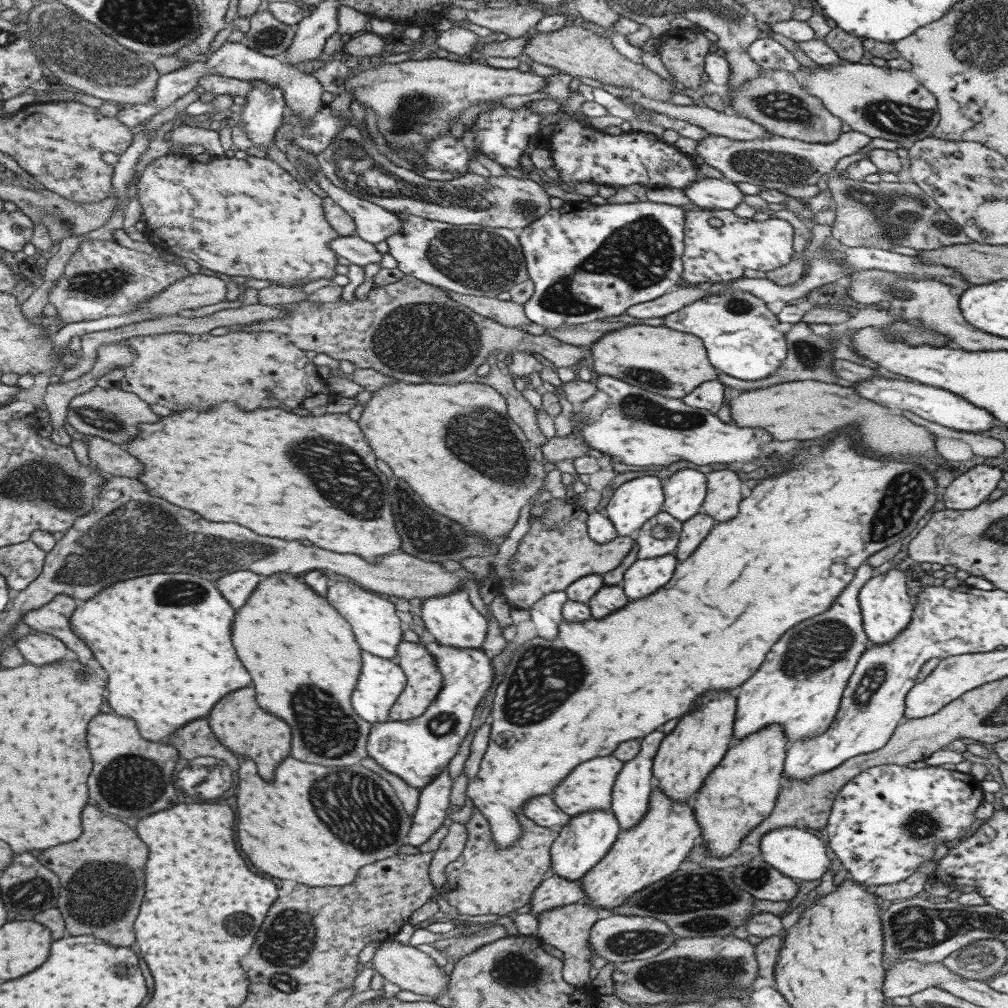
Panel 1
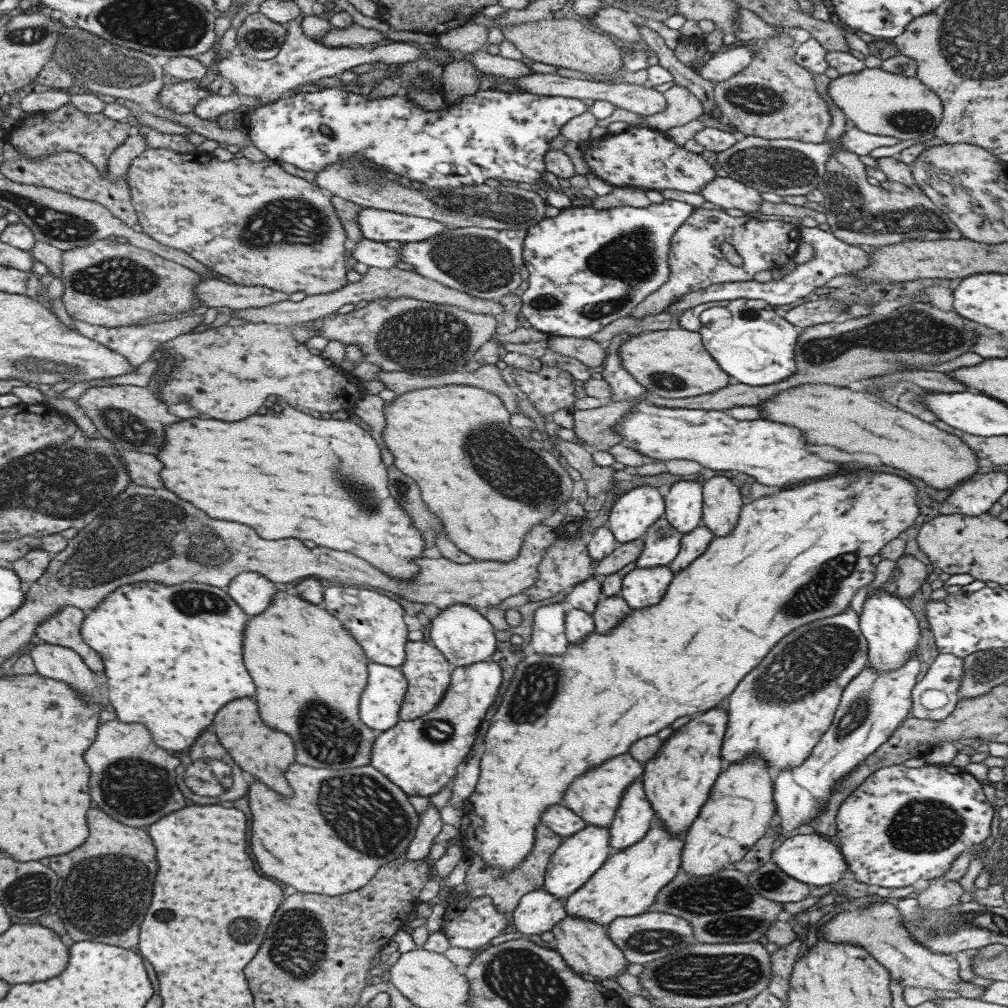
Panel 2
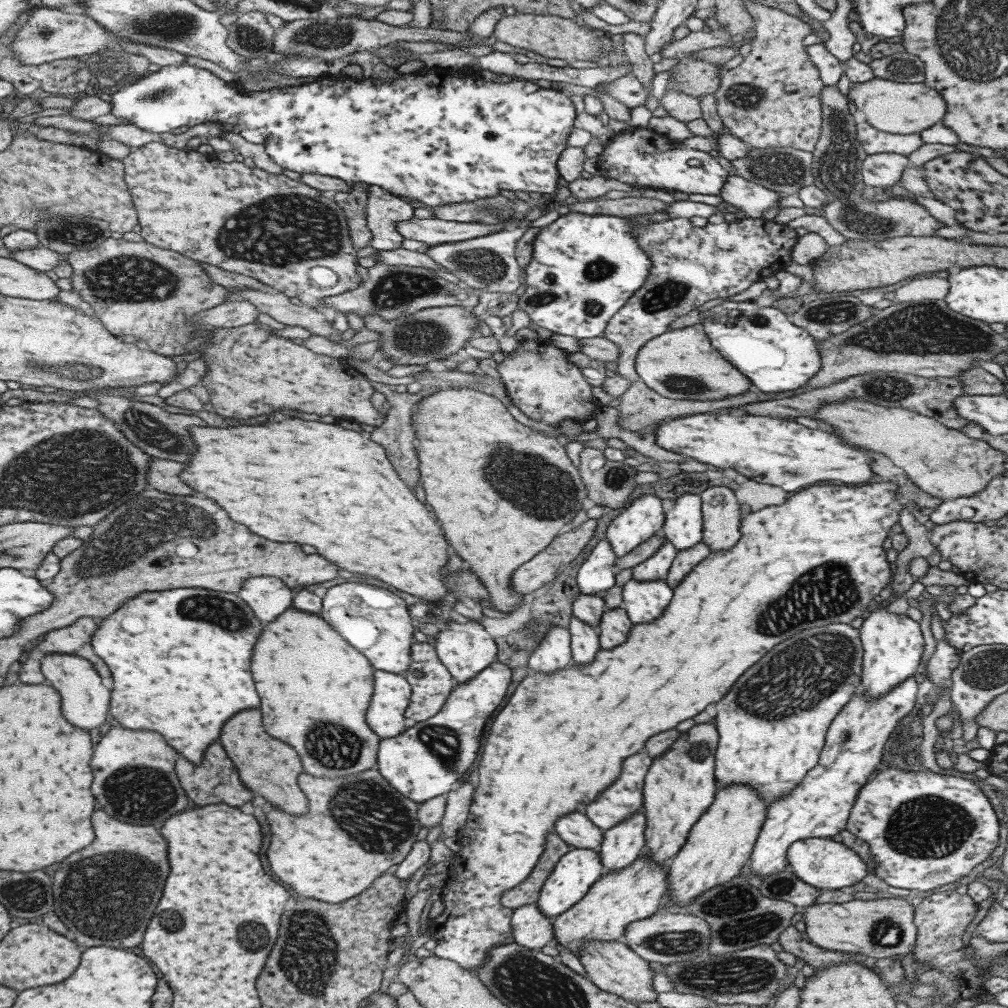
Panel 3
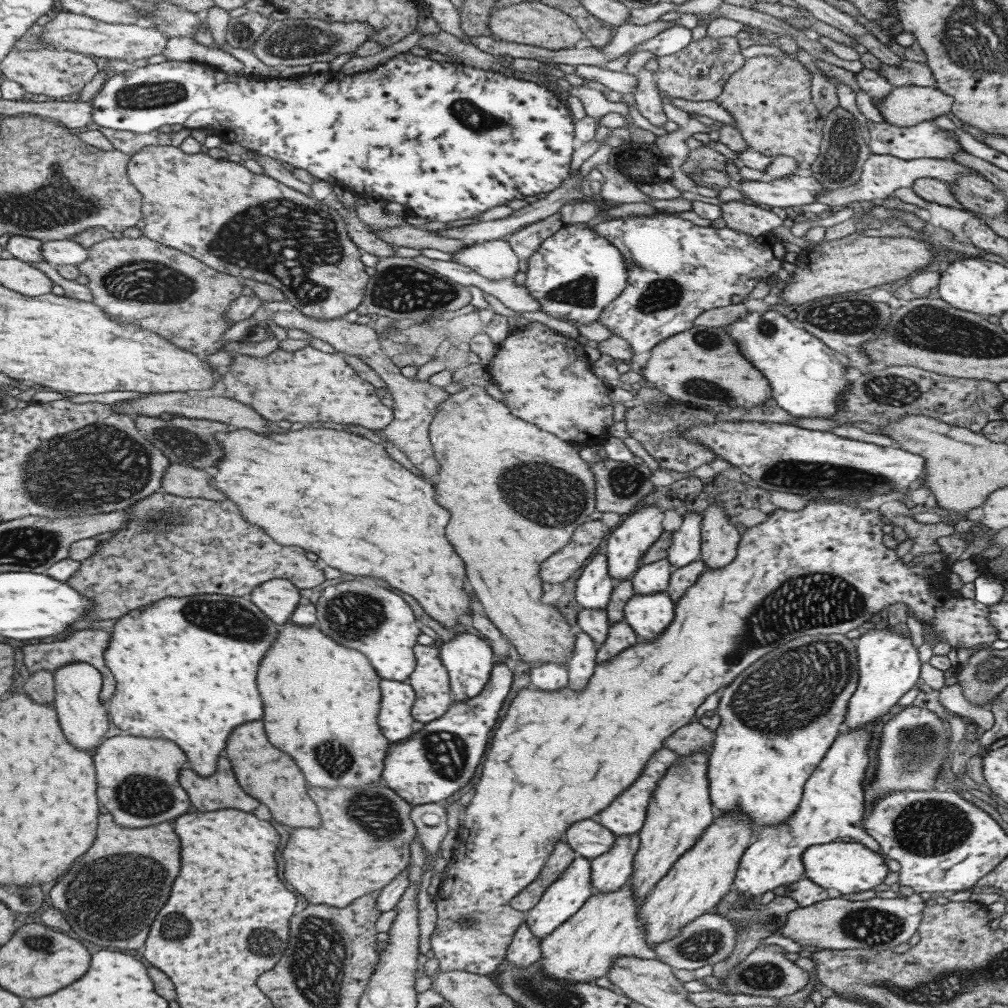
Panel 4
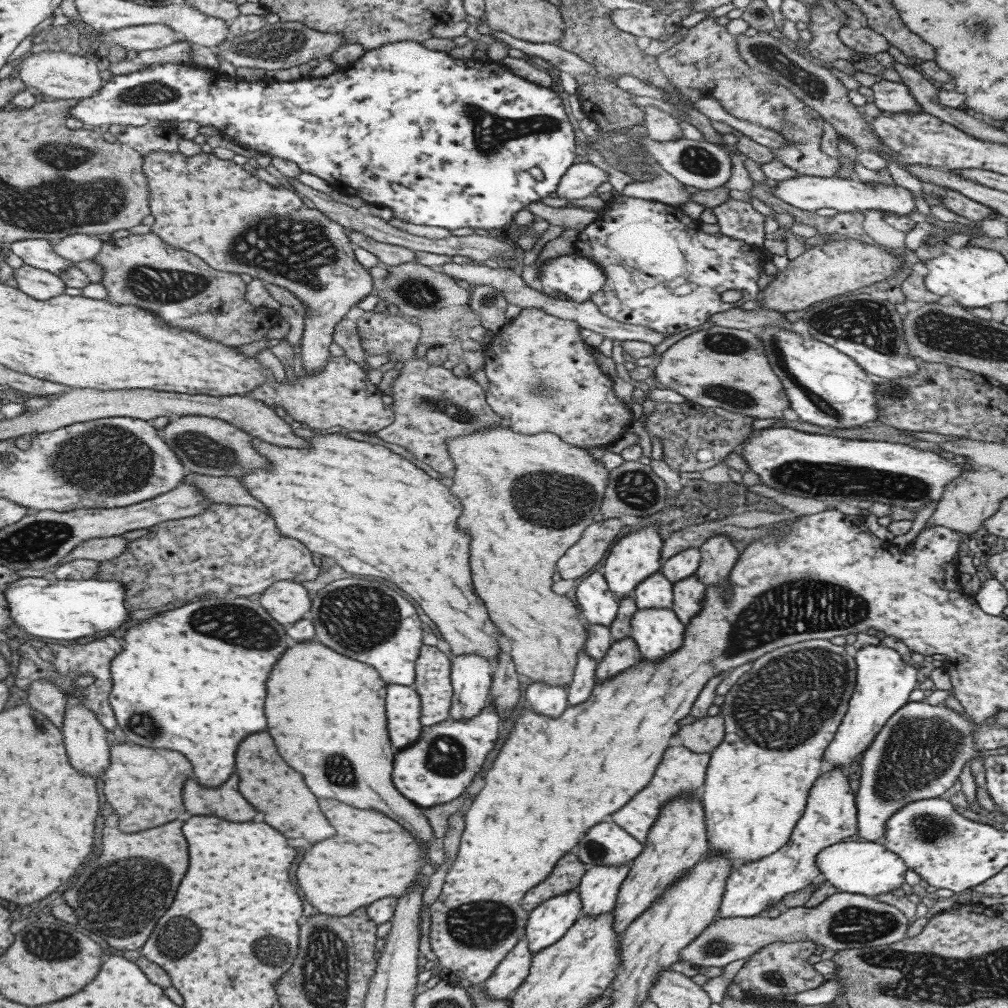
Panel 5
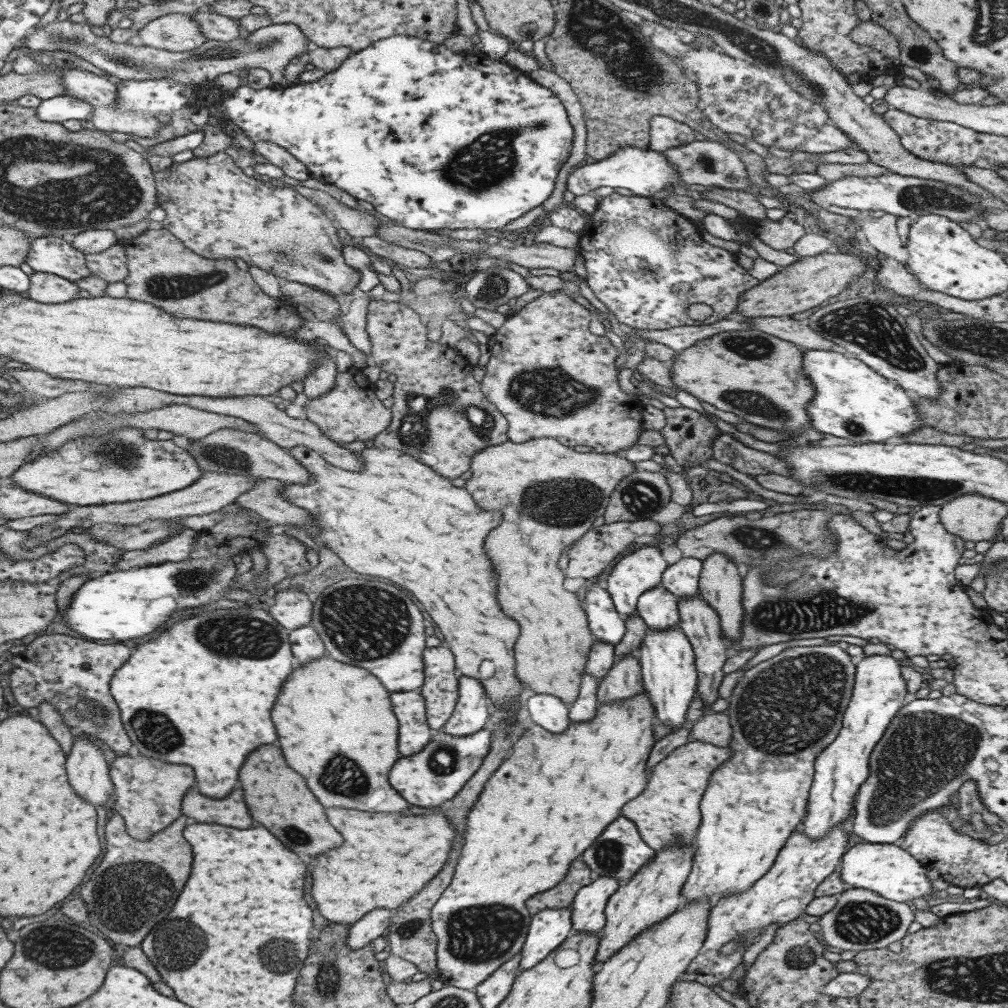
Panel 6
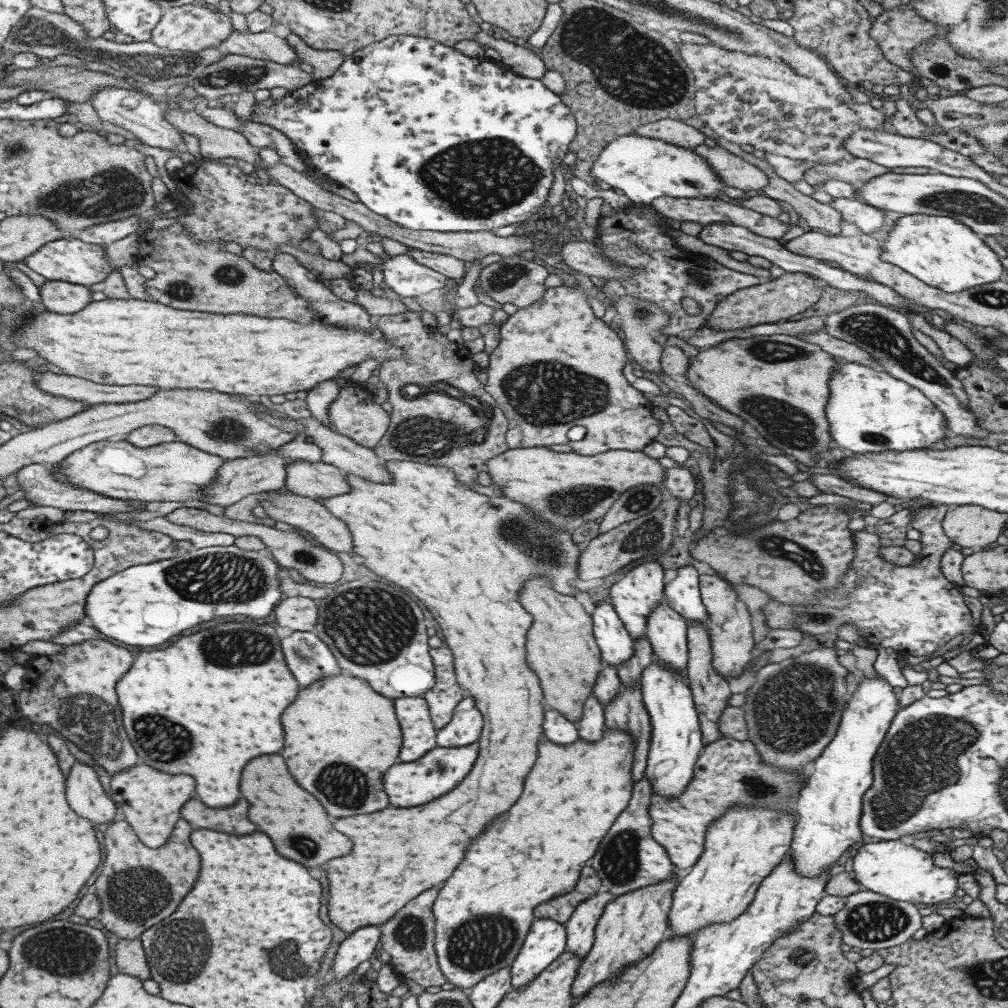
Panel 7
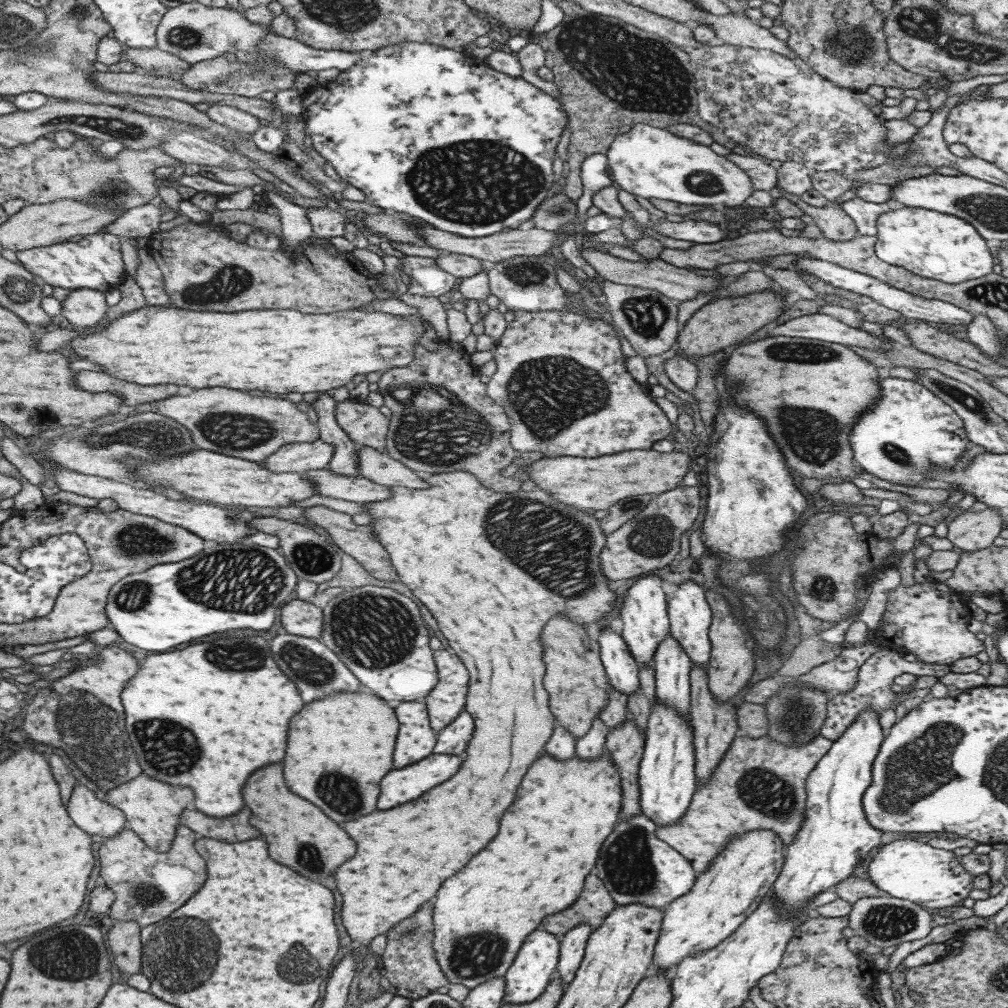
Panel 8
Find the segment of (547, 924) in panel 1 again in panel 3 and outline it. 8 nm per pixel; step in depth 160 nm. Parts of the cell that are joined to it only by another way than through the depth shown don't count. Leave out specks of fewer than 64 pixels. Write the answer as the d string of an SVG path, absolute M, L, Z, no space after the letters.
M621 940L589 941L579 952L578 959L585 969L587 979L600 990L616 994L633 1004L655 1000L656 994L652 989L655 974L649 963L635 955Z

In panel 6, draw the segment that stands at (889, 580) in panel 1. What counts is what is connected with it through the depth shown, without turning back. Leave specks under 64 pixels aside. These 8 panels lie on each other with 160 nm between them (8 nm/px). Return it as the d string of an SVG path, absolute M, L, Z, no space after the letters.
M891 654L863 656L854 661L854 683L848 705L842 714L842 725L835 739L814 760L806 815L801 822L801 830L810 839L821 839L831 827L847 818L857 789L867 778L870 752L881 739L893 716L908 700L900 666Z

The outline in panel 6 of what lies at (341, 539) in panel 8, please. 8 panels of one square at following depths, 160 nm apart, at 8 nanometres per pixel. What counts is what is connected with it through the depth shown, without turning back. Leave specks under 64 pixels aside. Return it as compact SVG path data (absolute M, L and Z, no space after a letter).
M257 479L245 494L237 496L235 503L256 512L271 525L285 524L301 529L303 526L315 526L312 516L307 516L308 512L281 497L283 487L279 480Z

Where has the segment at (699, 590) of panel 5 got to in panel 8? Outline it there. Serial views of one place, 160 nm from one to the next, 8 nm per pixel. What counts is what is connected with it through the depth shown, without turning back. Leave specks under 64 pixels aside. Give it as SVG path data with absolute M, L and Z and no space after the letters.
M693 665L689 671L689 724L692 726L694 752L694 773L696 786L708 783L708 776L712 774L717 763L721 760L725 750L729 748L735 736L738 735L736 710L731 703L718 703L708 689L706 667Z

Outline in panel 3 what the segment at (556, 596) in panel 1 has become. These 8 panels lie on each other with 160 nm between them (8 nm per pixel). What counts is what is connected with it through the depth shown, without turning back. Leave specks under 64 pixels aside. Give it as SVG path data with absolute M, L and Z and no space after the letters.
M552 626L543 634L528 658L528 670L550 673L572 662L570 634L565 627Z

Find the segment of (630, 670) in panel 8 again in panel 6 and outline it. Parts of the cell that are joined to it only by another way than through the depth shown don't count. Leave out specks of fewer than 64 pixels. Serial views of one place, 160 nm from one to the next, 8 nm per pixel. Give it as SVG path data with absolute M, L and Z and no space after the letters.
M597 583L592 584L584 595L581 604L588 630L595 639L615 646L625 632L623 616L615 612L609 593Z

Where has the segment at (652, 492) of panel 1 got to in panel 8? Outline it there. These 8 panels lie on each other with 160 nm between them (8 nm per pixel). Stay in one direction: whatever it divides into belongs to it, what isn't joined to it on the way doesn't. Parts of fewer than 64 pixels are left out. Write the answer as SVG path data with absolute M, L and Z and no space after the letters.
M647 574L637 577L637 580L625 590L625 596L623 596L621 608L619 608L620 622L623 625L620 637L624 640L635 662L641 667L643 665L651 666L656 646L668 633L669 623L666 607L661 581L656 575L649 576Z

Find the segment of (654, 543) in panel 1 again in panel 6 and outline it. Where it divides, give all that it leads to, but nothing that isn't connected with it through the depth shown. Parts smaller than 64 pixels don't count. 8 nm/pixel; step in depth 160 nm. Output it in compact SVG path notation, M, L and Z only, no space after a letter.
M660 584L646 590L637 600L637 615L642 618L648 629L677 628L678 598L665 590Z

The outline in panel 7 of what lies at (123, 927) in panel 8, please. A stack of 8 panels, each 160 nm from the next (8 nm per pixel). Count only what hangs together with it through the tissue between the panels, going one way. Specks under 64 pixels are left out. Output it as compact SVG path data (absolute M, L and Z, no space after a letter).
M119 938L115 949L115 962L123 974L131 974L141 981L149 979L149 970L139 938Z

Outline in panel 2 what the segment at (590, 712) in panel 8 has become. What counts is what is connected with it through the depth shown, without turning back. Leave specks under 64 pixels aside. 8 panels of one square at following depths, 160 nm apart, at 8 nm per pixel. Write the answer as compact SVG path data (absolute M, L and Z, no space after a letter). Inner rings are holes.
M445 385L437 388L415 389L397 395L389 404L382 406L385 426L381 430L381 440L385 444L389 454L393 456L393 466L415 480L415 484L421 488L421 500L427 504L427 508L443 522L443 532L447 538L457 546L461 552L470 556L473 561L510 561L518 555L519 547L525 538L525 534L539 526L539 521L548 517L553 510L561 511L566 516L565 504L572 498L571 492L573 481L569 478L562 462L557 461L552 453L541 447L539 443L527 439L522 429L513 428L509 425L509 412L498 396L490 392L465 385ZM519 470L521 470L521 504L519 504Z

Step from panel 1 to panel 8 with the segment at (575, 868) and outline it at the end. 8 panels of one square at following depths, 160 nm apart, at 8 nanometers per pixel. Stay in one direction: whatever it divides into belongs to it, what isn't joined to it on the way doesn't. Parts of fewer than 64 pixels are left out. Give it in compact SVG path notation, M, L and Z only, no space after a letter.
M533 930L521 944L519 952L503 974L502 1004L527 1004L535 1000L555 975L560 938L544 930Z

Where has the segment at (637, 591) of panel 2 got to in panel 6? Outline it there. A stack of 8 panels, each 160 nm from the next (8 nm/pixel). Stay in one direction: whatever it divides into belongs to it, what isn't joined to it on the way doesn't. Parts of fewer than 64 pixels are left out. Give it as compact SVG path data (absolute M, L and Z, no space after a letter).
M647 629L636 650L640 664L642 687L656 712L659 722L672 726L676 731L683 723L689 701L696 691L696 670L694 654L687 637L675 629Z

